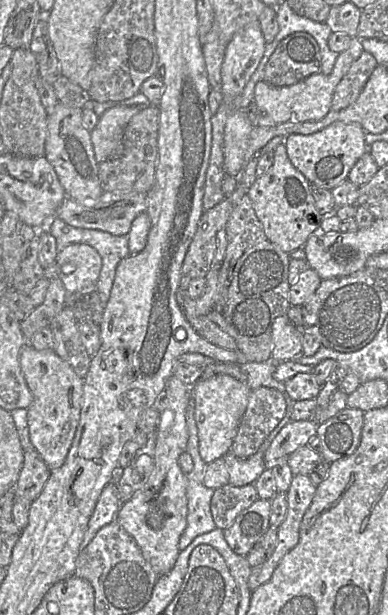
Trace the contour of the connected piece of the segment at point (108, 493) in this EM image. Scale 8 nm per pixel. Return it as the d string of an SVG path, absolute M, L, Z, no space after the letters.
M111 481L104 487L98 498L80 544L81 551L88 546L101 528L115 521L120 507L121 503L117 497L117 484Z

